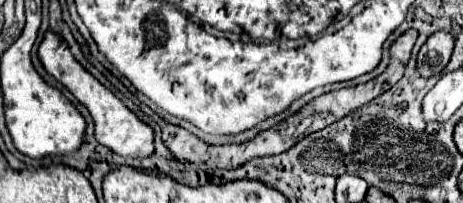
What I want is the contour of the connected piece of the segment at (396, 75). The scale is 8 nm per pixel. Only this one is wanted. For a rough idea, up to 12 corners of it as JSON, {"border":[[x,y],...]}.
{"border":[[418,31],[374,81],[330,91],[268,129],[268,155],[340,121],[402,79]]}

